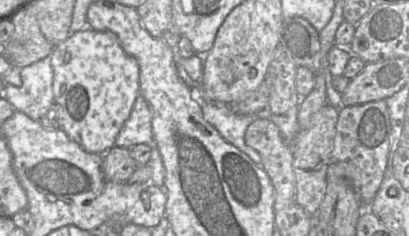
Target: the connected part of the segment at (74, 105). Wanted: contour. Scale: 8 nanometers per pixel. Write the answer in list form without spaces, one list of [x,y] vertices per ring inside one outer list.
[[[90,27],[72,32],[66,40],[53,48],[50,56],[54,74],[53,97],[58,108],[60,128],[87,152],[105,154],[115,146],[117,135],[140,94],[139,66],[136,59],[124,51],[113,33]]]

